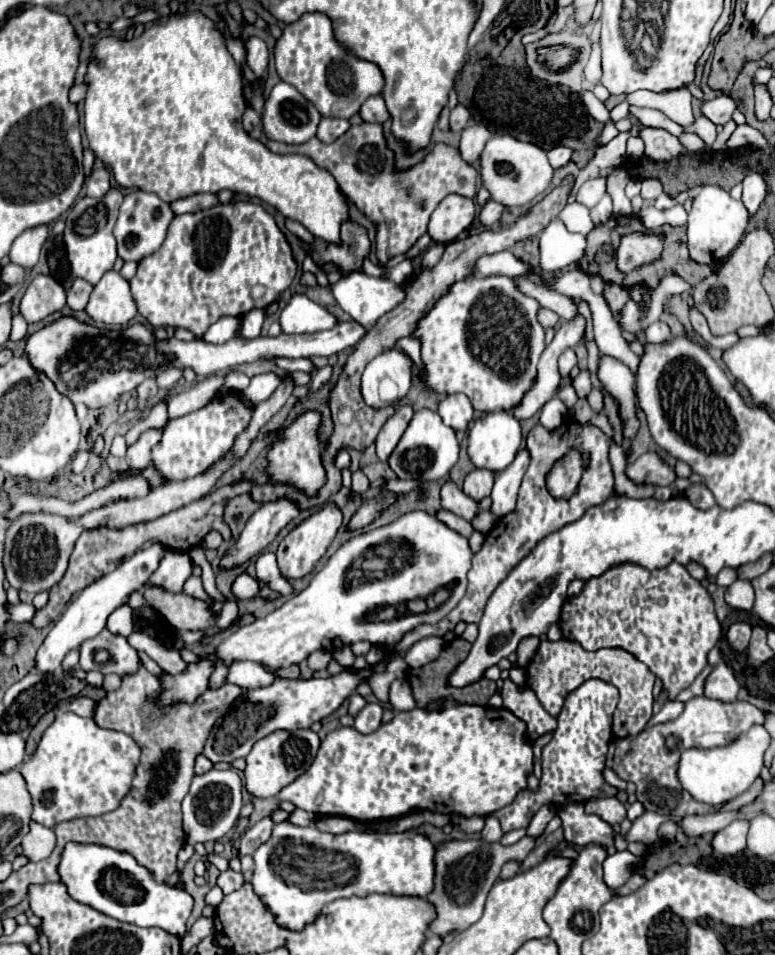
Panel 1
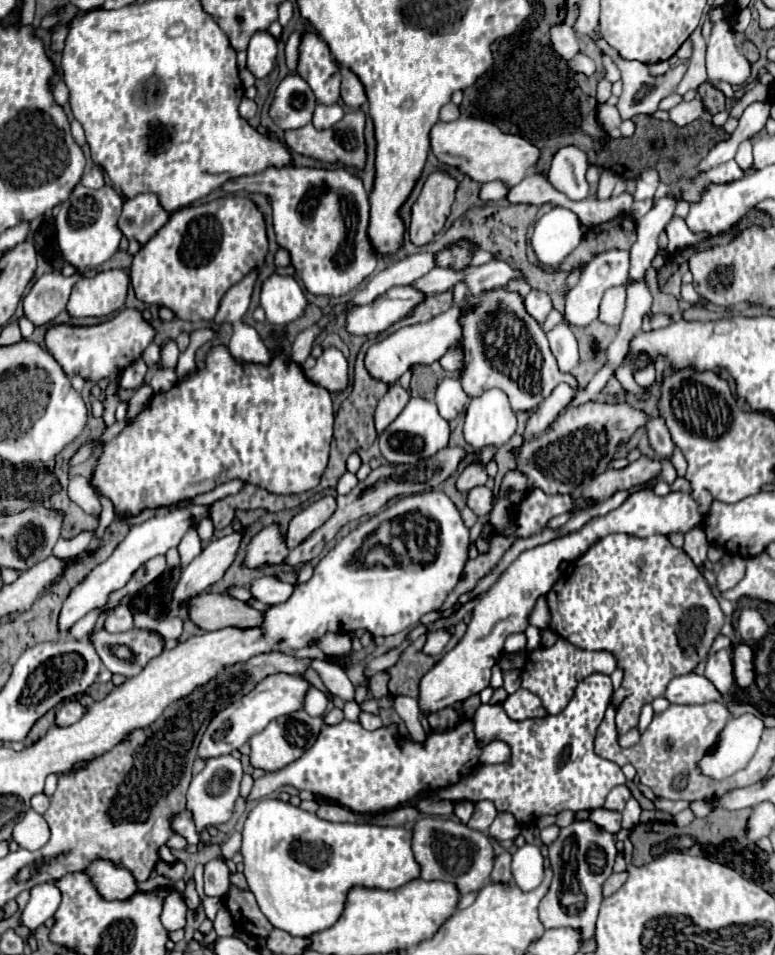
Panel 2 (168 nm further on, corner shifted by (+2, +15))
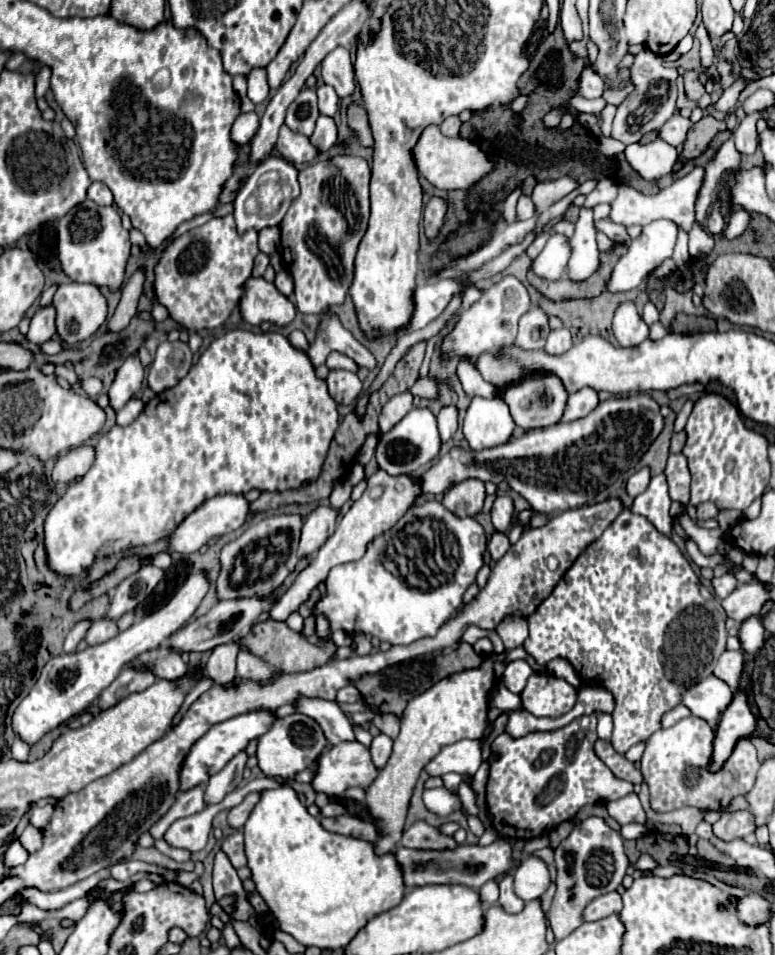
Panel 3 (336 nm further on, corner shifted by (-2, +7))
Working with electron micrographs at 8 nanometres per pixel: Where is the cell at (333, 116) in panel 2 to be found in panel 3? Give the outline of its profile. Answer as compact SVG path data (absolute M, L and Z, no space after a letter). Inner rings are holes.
M320 115L310 141L318 147L320 153L324 153L336 143L336 139L338 139L338 127L336 127L334 119L326 117L326 115Z

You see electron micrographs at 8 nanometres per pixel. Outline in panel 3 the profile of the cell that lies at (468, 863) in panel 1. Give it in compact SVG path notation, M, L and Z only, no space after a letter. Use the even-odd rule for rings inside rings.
M416 821L410 829L406 829L400 843L402 847L410 849L434 849L434 851L458 847L452 835L444 835L438 827L432 827L424 821Z

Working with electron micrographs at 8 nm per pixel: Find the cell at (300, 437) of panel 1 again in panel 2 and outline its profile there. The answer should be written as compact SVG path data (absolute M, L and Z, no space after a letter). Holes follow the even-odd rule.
M216 345L206 353L204 363L206 363L204 369L198 369L196 373L188 375L184 381L178 381L176 385L172 385L172 389L152 395L146 409L140 411L138 415L134 415L132 419L128 419L124 429L112 441L104 443L102 453L100 453L98 461L96 461L90 483L100 495L104 495L104 497L108 497L112 501L116 521L122 521L126 515L136 517L144 509L178 505L180 501L194 499L196 495L208 493L214 487L218 487L218 485L222 485L226 481L232 481L232 479L242 479L244 483L252 483L252 485L258 485L258 487L262 487L262 489L266 489L270 493L282 493L282 495L304 493L308 489L314 489L320 483L320 477L322 477L322 473L326 469L326 463L328 463L328 449L330 449L332 425L334 425L334 409L332 409L330 393L324 387L308 381L302 367L298 363L294 363L290 359L290 355L286 355L284 351L276 353L268 365L260 365L260 363L240 363L230 355L230 349L226 345Z

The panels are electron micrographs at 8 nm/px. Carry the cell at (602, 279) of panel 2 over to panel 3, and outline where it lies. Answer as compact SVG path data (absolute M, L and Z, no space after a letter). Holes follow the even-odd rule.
M666 219L652 221L652 223L644 225L642 235L632 241L632 245L628 247L628 253L622 255L618 259L618 263L614 265L612 275L610 275L610 279L606 283L606 291L608 293L624 293L624 291L636 289L654 267L658 267L664 259L672 257L672 251L674 251L674 245L676 245L676 233L678 233L676 223L666 221Z

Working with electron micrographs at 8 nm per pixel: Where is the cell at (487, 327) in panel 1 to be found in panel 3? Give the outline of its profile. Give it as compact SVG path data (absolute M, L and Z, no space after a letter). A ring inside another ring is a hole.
M530 377L530 381L522 381L522 385L502 385L496 387L496 399L506 401L510 407L510 413L514 415L514 423L522 429L536 429L536 427L548 427L560 421L564 405L566 405L566 389L562 389L562 381L558 377Z

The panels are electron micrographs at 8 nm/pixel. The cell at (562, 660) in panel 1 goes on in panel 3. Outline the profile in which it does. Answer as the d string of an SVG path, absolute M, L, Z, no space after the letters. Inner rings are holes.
M536 671L530 675L522 697L522 707L536 717L562 717L576 703L576 689L548 671Z

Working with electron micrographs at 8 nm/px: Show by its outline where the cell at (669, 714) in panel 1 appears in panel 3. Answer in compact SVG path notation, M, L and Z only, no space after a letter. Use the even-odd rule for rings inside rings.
M710 675L682 693L682 705L686 705L692 715L716 725L724 709L730 705L732 695L732 689L724 681Z

